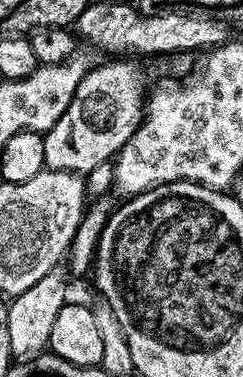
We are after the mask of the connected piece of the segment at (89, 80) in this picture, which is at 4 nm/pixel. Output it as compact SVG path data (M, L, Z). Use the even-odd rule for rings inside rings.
M134 63L93 66L80 81L60 121L42 135L46 167L51 171L73 171L85 177L96 165L110 163L142 124L147 91L142 71Z

